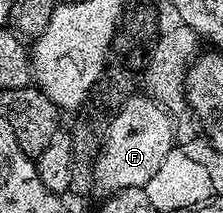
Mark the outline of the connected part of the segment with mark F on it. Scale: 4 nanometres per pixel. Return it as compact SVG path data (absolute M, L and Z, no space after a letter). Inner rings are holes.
M145 96L129 98L122 106L120 113L114 117L108 128L108 136L104 140L102 150L98 154L98 162L94 166L93 185L106 190L107 195L120 190L141 190L156 176L160 164L164 164L164 156L175 149L176 131L174 123L162 111L154 99Z

